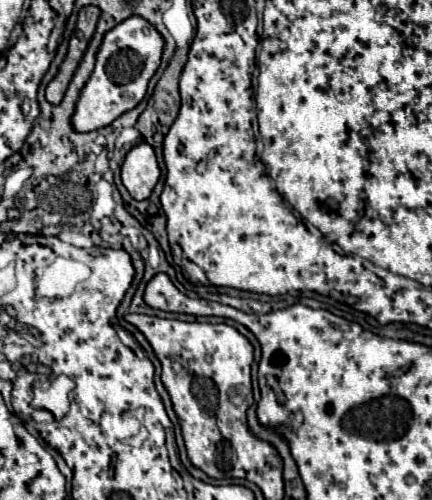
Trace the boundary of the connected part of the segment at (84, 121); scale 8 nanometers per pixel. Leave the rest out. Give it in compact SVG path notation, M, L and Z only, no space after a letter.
M131 16L117 24L103 36L103 42L95 56L95 68L79 92L73 112L73 130L75 132L93 132L103 126L109 126L121 114L133 110L145 96L147 84L153 78L161 62L163 52L161 34L143 18Z

